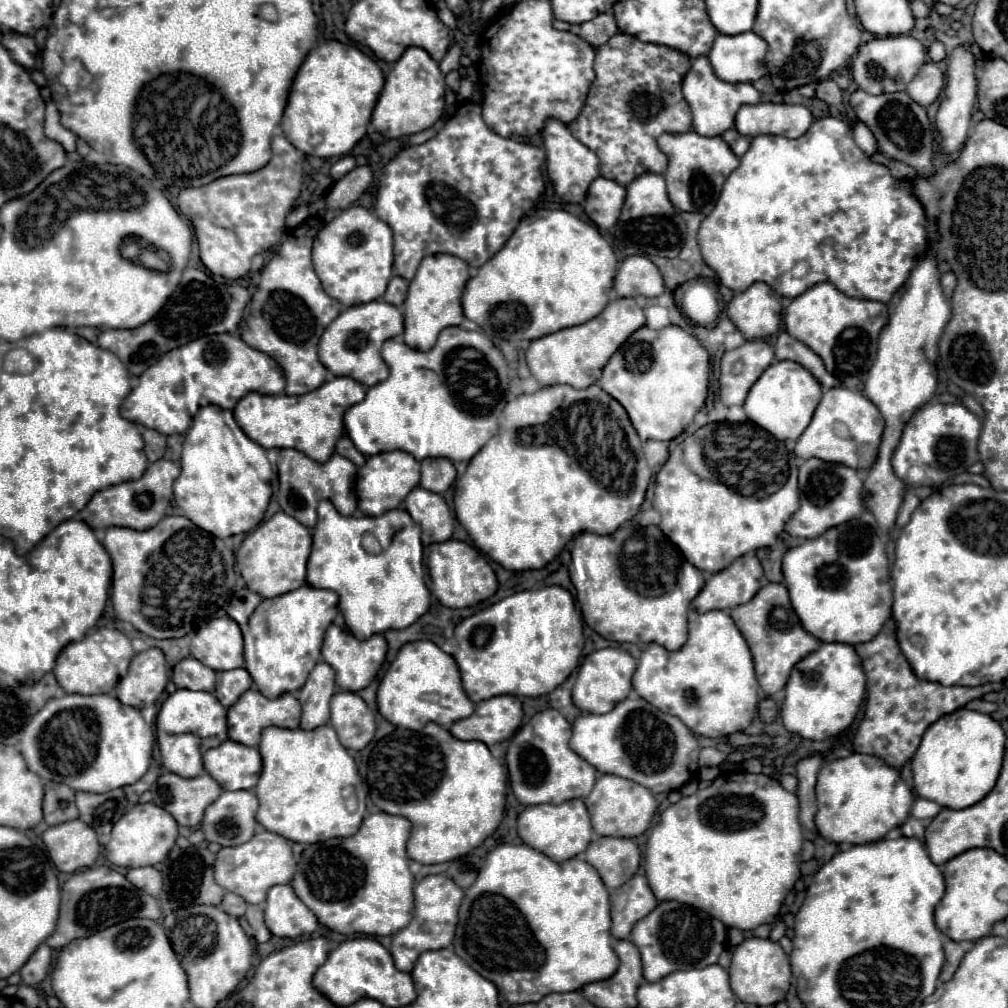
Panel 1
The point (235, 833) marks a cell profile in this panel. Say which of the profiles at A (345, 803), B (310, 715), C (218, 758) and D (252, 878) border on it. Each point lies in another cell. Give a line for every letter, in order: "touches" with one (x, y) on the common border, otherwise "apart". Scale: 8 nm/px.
A: touches (257, 809)
B: apart
C: touches (238, 790)
D: touches (241, 843)

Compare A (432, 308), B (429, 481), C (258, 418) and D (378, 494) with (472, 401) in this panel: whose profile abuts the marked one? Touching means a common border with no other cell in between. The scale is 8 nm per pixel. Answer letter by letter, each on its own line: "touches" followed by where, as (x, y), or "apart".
A: touches (432, 344)
B: touches (440, 457)
C: touches (351, 406)
D: touches (396, 450)

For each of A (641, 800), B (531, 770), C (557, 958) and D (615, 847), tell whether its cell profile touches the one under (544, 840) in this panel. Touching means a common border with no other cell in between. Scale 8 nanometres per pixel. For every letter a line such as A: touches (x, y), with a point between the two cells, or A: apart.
A: touches (589, 816)
B: touches (553, 803)
C: touches (546, 854)
D: touches (587, 847)

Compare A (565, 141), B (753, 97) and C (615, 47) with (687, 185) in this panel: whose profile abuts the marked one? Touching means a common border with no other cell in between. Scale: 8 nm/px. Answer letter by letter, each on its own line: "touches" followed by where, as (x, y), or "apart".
A: apart
B: touches (704, 135)
C: touches (662, 150)

